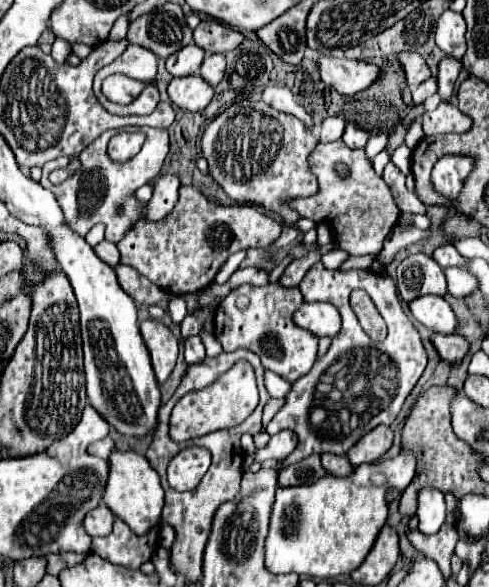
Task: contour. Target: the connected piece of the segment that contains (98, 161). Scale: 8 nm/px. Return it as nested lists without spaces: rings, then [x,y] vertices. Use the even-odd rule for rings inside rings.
[[[140,128],[140,130],[146,132],[146,142],[144,142],[142,150],[126,162],[114,162],[108,156],[108,142],[118,132],[118,130],[112,130],[112,132],[102,132],[100,138],[96,138],[80,154],[80,162],[82,162],[80,170],[74,172],[70,178],[66,178],[62,184],[52,184],[48,180],[48,174],[56,168],[66,168],[70,158],[56,158],[56,160],[42,166],[40,184],[54,192],[68,226],[74,232],[78,232],[80,236],[86,236],[92,226],[104,224],[106,226],[106,240],[118,242],[126,234],[126,230],[138,220],[138,212],[142,208],[142,202],[136,200],[132,196],[132,192],[140,186],[148,184],[150,180],[154,180],[160,174],[162,162],[170,150],[168,130],[162,130],[162,128]]]

